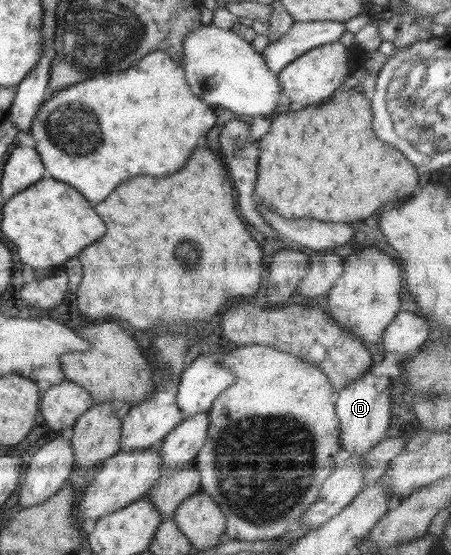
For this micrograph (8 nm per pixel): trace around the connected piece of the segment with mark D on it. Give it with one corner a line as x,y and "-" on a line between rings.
369,370
360,379
354,379
354,383
346,385
336,393
335,413
340,423
340,445
342,445
343,457
368,453
388,432
391,424
391,388
389,377
375,376

